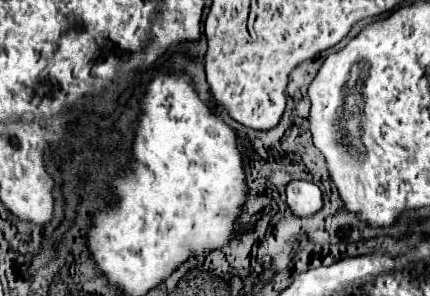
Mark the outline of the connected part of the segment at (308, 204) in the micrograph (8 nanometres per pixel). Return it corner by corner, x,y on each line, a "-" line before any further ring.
290,181
286,185
288,207
294,215
306,217
322,207
322,191
310,181

